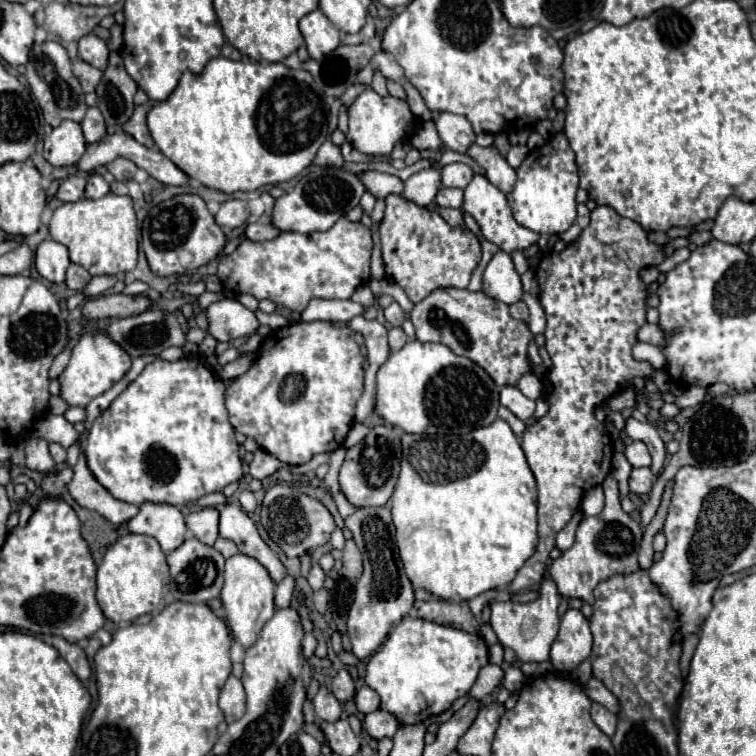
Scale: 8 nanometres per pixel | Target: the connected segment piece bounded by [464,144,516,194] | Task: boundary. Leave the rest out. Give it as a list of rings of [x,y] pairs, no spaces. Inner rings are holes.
[[[472,144],[472,148],[468,148],[468,152],[464,152],[466,156],[470,156],[472,160],[476,160],[484,172],[486,172],[486,178],[496,186],[500,188],[502,192],[510,192],[514,188],[514,180],[516,180],[516,172],[508,166],[506,158],[498,152],[496,146],[488,146],[488,148],[482,148],[478,144]]]

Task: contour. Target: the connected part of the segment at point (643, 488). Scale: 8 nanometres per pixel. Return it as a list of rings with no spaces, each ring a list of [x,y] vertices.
[[[634,468],[630,474],[630,492],[632,494],[648,494],[652,490],[654,484],[654,474],[650,472],[650,468]]]

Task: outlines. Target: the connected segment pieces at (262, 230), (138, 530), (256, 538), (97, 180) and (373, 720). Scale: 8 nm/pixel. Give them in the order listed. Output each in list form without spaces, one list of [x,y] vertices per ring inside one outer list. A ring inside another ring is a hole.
[[[262,220],[262,222],[254,222],[254,224],[248,224],[242,238],[250,240],[250,242],[262,242],[262,240],[272,240],[280,234],[280,230],[276,230],[270,222]]]
[[[144,502],[140,512],[128,522],[128,530],[134,534],[154,536],[164,552],[176,550],[186,540],[184,514],[172,504]]]
[[[228,502],[220,508],[220,536],[236,542],[242,554],[256,558],[270,572],[274,582],[280,582],[286,576],[286,570],[278,556],[260,538],[256,524],[238,504]]]
[[[90,174],[88,176],[88,186],[86,186],[86,196],[88,198],[102,198],[108,192],[110,192],[110,186],[104,180],[102,174]]]
[[[384,710],[370,712],[364,718],[364,728],[374,740],[380,740],[384,736],[392,738],[394,732],[398,730],[398,726],[400,726],[400,722],[390,712],[384,712]]]

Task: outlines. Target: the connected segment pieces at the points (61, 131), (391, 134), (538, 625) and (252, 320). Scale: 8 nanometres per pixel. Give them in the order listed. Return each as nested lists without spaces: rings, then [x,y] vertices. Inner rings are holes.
[[[62,120],[60,126],[56,126],[46,138],[44,138],[44,158],[52,164],[52,166],[74,166],[80,156],[86,150],[86,140],[84,134],[80,132],[80,124],[74,120]]]
[[[366,88],[354,100],[354,104],[348,108],[348,116],[348,142],[362,154],[390,154],[394,144],[398,140],[408,140],[418,126],[406,102],[392,96],[382,98],[372,88]]]
[[[534,600],[532,602],[494,602],[490,606],[490,624],[498,636],[498,642],[504,648],[514,650],[516,658],[522,662],[546,662],[550,658],[552,640],[556,640],[558,632],[558,600],[548,604],[556,608],[556,616],[546,616],[538,612],[540,608]]]
[[[224,298],[208,306],[206,310],[210,328],[208,332],[218,340],[226,342],[232,338],[240,338],[252,334],[258,328],[258,320],[252,310],[244,308],[234,298]]]

